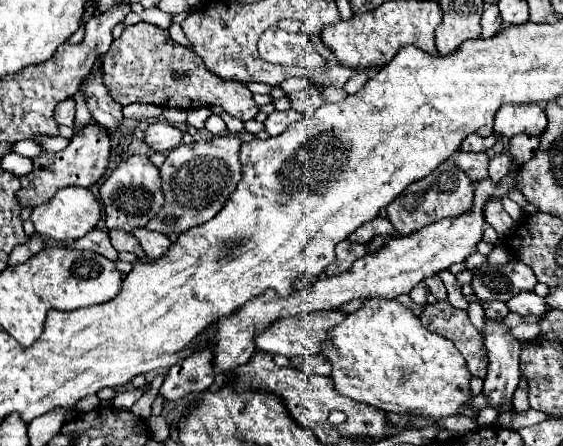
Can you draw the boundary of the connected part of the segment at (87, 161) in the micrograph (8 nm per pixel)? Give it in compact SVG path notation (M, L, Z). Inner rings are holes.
M87 123L83 129L79 129L73 135L65 151L61 153L43 151L41 155L33 157L33 171L21 177L21 191L17 193L21 207L37 207L41 203L47 203L49 199L53 199L53 195L59 189L69 185L79 185L79 187L95 185L105 175L109 157L111 157L109 133L97 123Z

